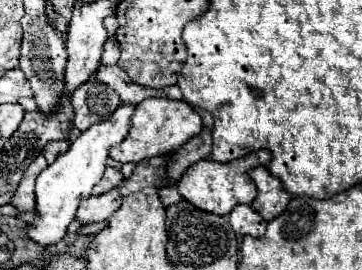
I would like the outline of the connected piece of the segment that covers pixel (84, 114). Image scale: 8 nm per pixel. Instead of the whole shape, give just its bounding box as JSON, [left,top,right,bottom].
[70,77,120,131]

